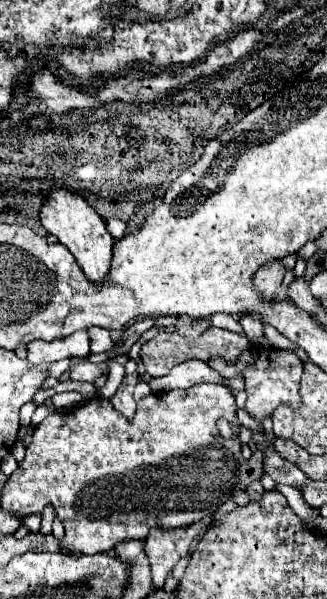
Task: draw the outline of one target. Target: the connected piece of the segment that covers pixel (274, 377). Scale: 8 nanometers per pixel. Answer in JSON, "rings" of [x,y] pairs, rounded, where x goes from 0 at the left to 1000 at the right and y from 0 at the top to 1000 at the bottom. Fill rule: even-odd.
{"rings":[[[761,578],[725,594],[719,604],[694,604],[682,594],[645,594],[645,601],[633,608],[657,621],[670,621],[670,628],[688,631],[688,634],[719,631],[725,624],[743,628],[749,654],[755,654],[749,684],[786,705],[798,705],[810,694],[829,694],[835,684],[853,674],[914,681],[914,668],[920,668],[914,634],[920,634],[920,624],[927,624],[927,604],[890,584],[847,584],[847,581],[829,581],[829,578]]]}

